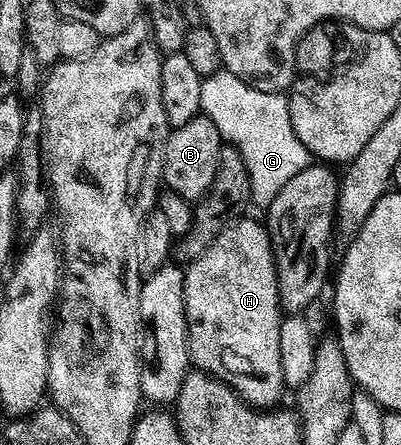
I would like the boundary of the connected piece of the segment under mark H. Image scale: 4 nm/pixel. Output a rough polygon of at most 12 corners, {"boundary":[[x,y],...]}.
{"boundary":[[265,223],[185,265],[190,363],[263,410],[284,392]]}

